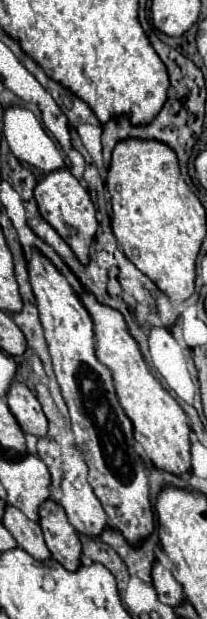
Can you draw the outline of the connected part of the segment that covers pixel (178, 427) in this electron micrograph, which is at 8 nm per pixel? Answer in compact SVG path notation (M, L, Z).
M81 291L81 301L93 319L95 331L95 355L97 359L111 371L117 399L131 419L134 433L135 453L146 453L151 463L163 471L181 475L191 469L191 441L189 441L189 423L181 405L163 389L157 377L151 375L141 349L133 335L127 329L123 315L117 309L109 309L109 305L101 305L97 297L89 291Z

